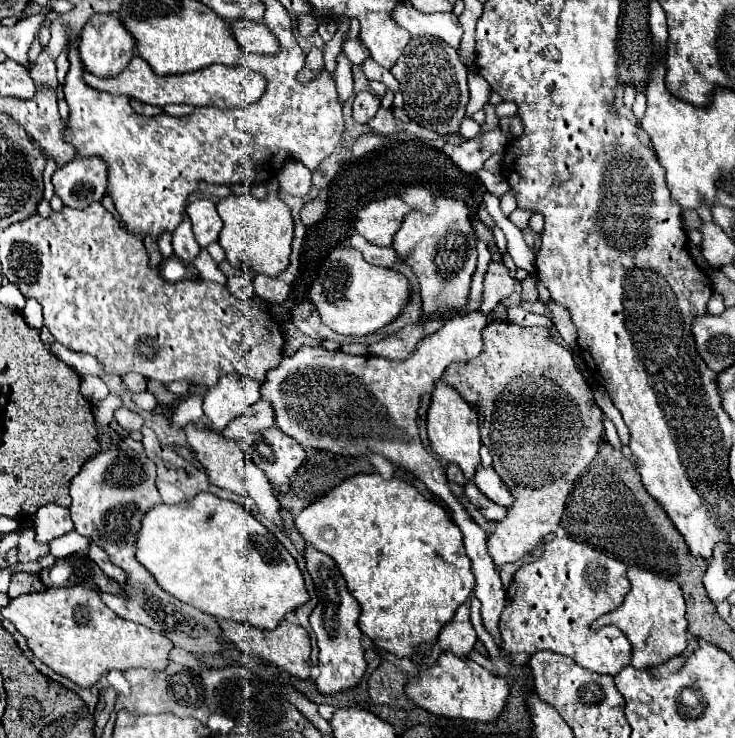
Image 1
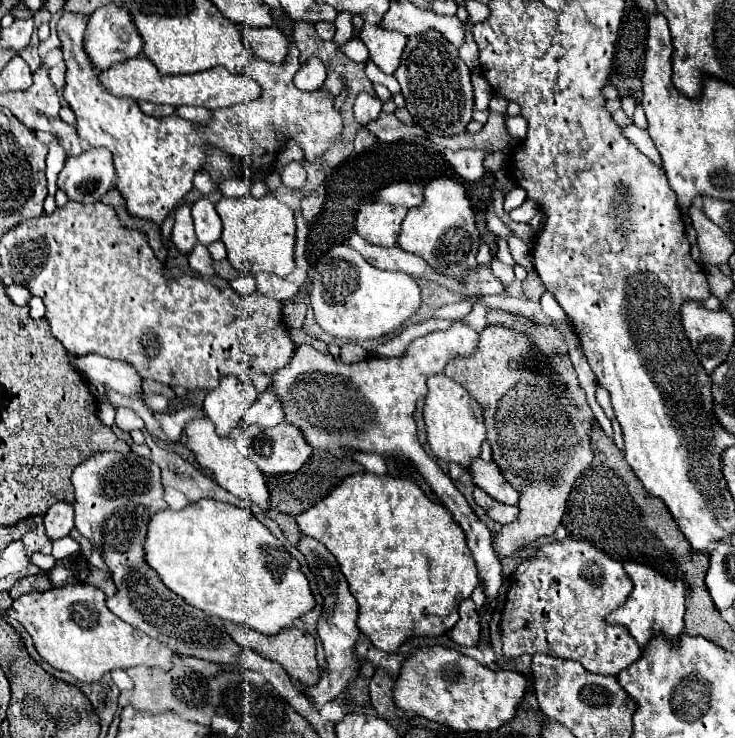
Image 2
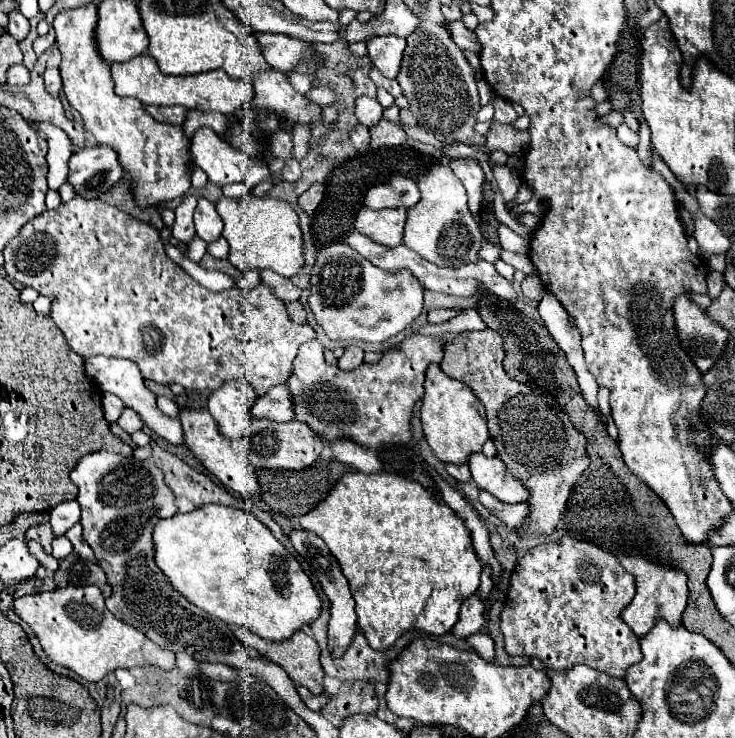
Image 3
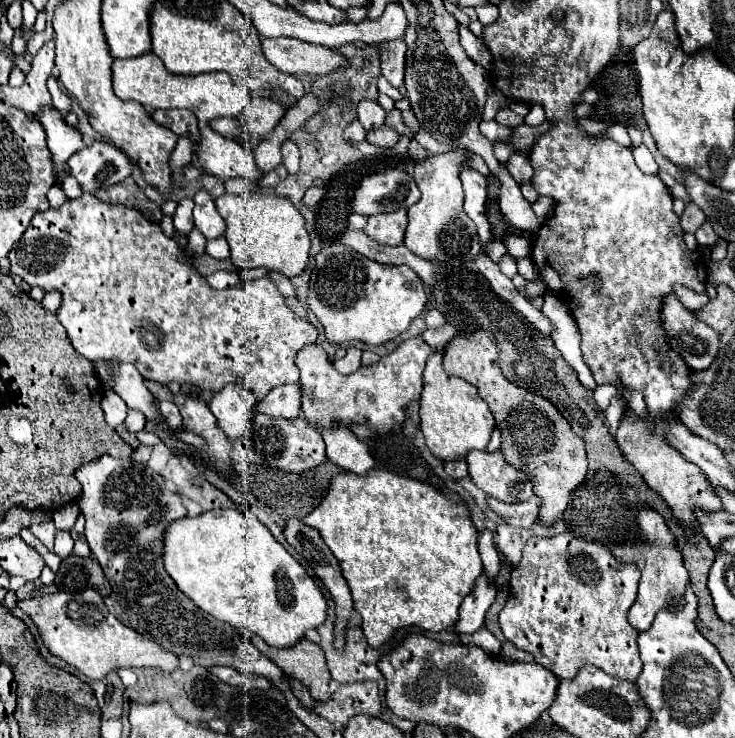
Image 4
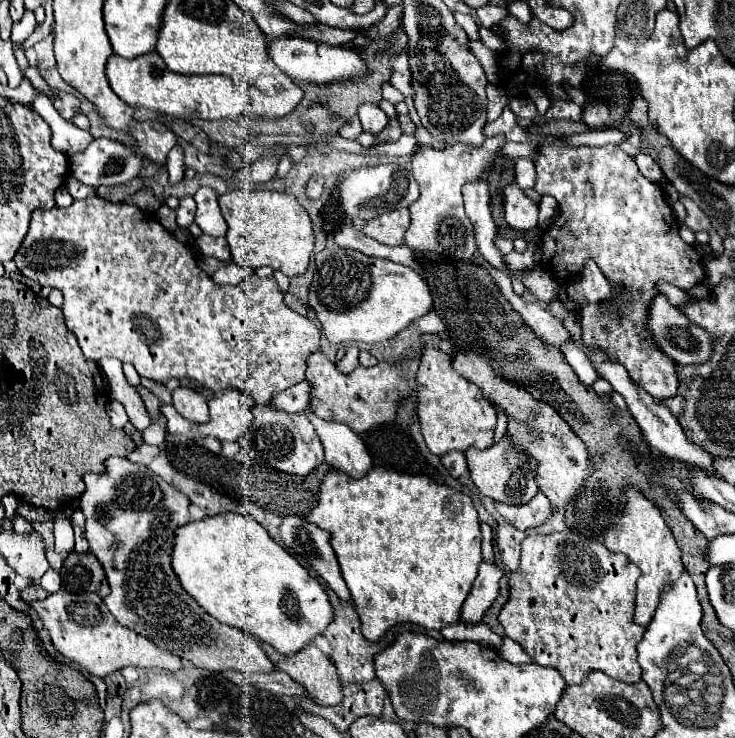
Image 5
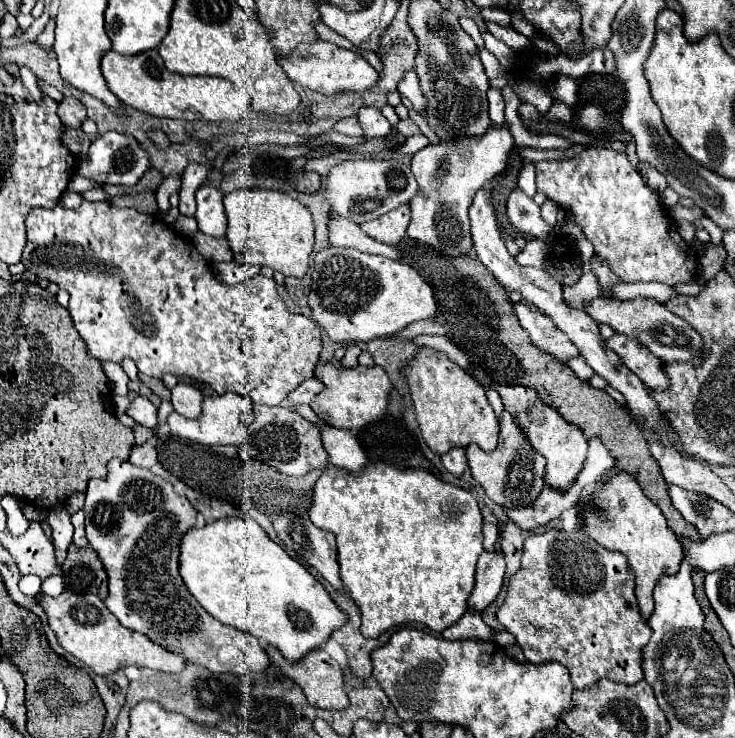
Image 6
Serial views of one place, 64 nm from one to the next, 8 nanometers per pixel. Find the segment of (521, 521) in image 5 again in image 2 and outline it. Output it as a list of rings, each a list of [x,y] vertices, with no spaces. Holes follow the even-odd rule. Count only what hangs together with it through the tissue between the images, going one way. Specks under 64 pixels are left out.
[[[474,488],[474,500],[476,504],[480,504],[488,516],[500,524],[512,524],[518,518],[518,506],[508,506],[508,504],[500,504],[496,502],[492,496],[488,496],[482,488]]]

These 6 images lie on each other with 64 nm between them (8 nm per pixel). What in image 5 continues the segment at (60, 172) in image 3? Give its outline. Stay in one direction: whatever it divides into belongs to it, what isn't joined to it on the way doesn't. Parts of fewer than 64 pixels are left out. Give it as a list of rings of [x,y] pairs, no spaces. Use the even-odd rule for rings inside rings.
[[[38,94],[32,108],[50,124],[52,128],[52,146],[56,150],[60,150],[66,156],[74,156],[82,150],[86,150],[86,146],[92,142],[92,136],[84,130],[80,130],[76,124],[64,120],[52,106],[52,100]]]

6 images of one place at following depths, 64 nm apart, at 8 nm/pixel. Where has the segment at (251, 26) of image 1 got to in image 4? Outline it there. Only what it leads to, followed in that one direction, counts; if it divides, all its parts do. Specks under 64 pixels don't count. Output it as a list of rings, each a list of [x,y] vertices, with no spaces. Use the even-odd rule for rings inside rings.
[[[264,38],[264,56],[284,74],[292,76],[328,76],[340,68],[350,66],[348,58],[336,48],[326,48],[318,44],[308,44],[304,40],[292,38]]]

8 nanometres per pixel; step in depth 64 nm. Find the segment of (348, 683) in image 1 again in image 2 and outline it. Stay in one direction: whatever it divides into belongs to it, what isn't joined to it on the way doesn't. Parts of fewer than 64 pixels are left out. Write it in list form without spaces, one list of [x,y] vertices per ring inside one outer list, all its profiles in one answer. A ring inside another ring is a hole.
[[[300,534],[300,540],[298,540],[298,550],[304,554],[304,558],[308,560],[308,566],[318,582],[318,590],[320,594],[324,596],[324,608],[322,608],[322,618],[318,622],[318,636],[322,640],[322,646],[326,650],[326,662],[328,662],[328,668],[326,672],[322,674],[320,682],[316,684],[316,688],[307,688],[304,692],[304,696],[312,702],[312,706],[316,706],[318,710],[334,700],[344,688],[346,684],[358,674],[358,666],[356,660],[352,660],[352,648],[354,644],[358,642],[360,638],[360,630],[356,626],[356,618],[358,618],[358,602],[354,600],[350,588],[348,588],[348,582],[344,578],[344,574],[340,572],[340,566],[336,562],[336,558],[330,554],[328,548],[324,548],[324,544],[320,544],[318,540],[314,538],[308,538],[304,534]]]

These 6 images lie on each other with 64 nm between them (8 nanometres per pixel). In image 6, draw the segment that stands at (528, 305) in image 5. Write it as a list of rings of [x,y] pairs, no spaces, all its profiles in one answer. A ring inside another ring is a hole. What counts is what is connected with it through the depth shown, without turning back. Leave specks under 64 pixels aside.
[[[514,304],[514,310],[522,328],[530,334],[530,340],[538,350],[552,354],[552,358],[562,364],[568,364],[572,358],[580,356],[580,350],[552,324],[552,320],[548,320],[548,316],[526,304]]]

